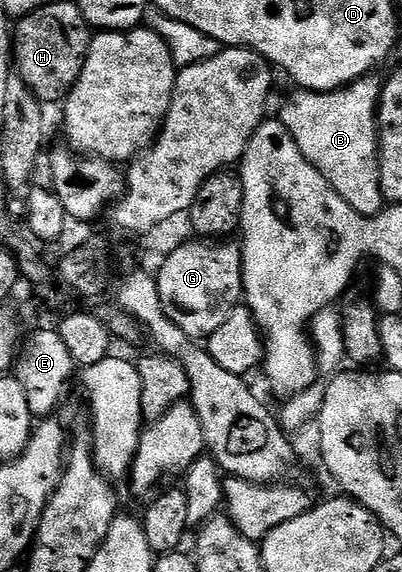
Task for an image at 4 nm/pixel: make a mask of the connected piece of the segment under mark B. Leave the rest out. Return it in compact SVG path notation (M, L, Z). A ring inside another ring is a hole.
M367 75L361 77L359 81L354 81L350 85L344 86L343 89L334 89L331 93L294 91L294 94L290 97L290 102L283 107L282 114L280 114L282 126L289 131L292 139L296 143L296 147L298 147L304 155L304 159L306 159L316 171L320 171L320 175L324 175L324 179L328 179L328 183L340 195L340 199L344 199L356 212L365 217L374 217L384 208L384 198L382 196L382 188L380 187L380 179L378 178L378 99L382 96L383 82L381 80L377 81L376 78L377 76Z

